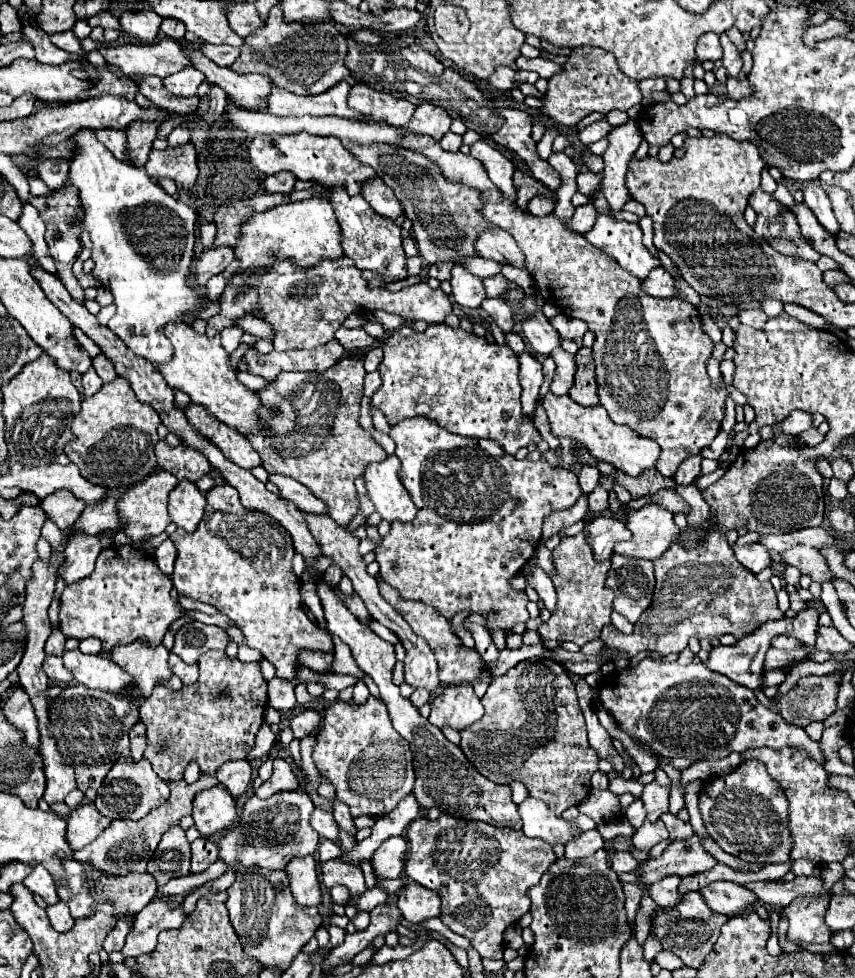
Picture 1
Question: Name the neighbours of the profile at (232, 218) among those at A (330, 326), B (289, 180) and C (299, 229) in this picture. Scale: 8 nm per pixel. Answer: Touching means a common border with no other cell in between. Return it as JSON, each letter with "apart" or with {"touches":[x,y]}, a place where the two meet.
{"A":"apart","B":{"touches":[277,193]},"C":{"touches":[252,215]}}

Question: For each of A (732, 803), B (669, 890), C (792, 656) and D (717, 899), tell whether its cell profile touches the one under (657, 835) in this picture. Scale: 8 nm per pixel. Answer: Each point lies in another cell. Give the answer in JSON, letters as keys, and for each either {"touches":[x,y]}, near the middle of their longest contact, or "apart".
{"A":"apart","B":"apart","C":"apart","D":"apart"}

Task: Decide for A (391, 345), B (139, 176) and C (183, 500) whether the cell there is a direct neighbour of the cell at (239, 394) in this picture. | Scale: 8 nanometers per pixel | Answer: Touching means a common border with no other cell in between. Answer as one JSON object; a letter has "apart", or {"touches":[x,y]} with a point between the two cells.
{"A":"apart","B":{"touches":[169,339]},"C":"apart"}

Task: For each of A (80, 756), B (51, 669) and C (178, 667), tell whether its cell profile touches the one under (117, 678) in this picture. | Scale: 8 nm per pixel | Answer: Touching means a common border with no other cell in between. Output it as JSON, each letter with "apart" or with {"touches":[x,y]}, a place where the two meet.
{"A":{"touches":[101,689]},"B":{"touches":[67,669]},"C":"apart"}

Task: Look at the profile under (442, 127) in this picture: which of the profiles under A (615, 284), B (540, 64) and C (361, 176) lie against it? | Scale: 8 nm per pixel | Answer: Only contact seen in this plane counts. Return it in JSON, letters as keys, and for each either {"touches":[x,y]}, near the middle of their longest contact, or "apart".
{"A":{"touches":[416,134]},"B":"apart","C":"apart"}

